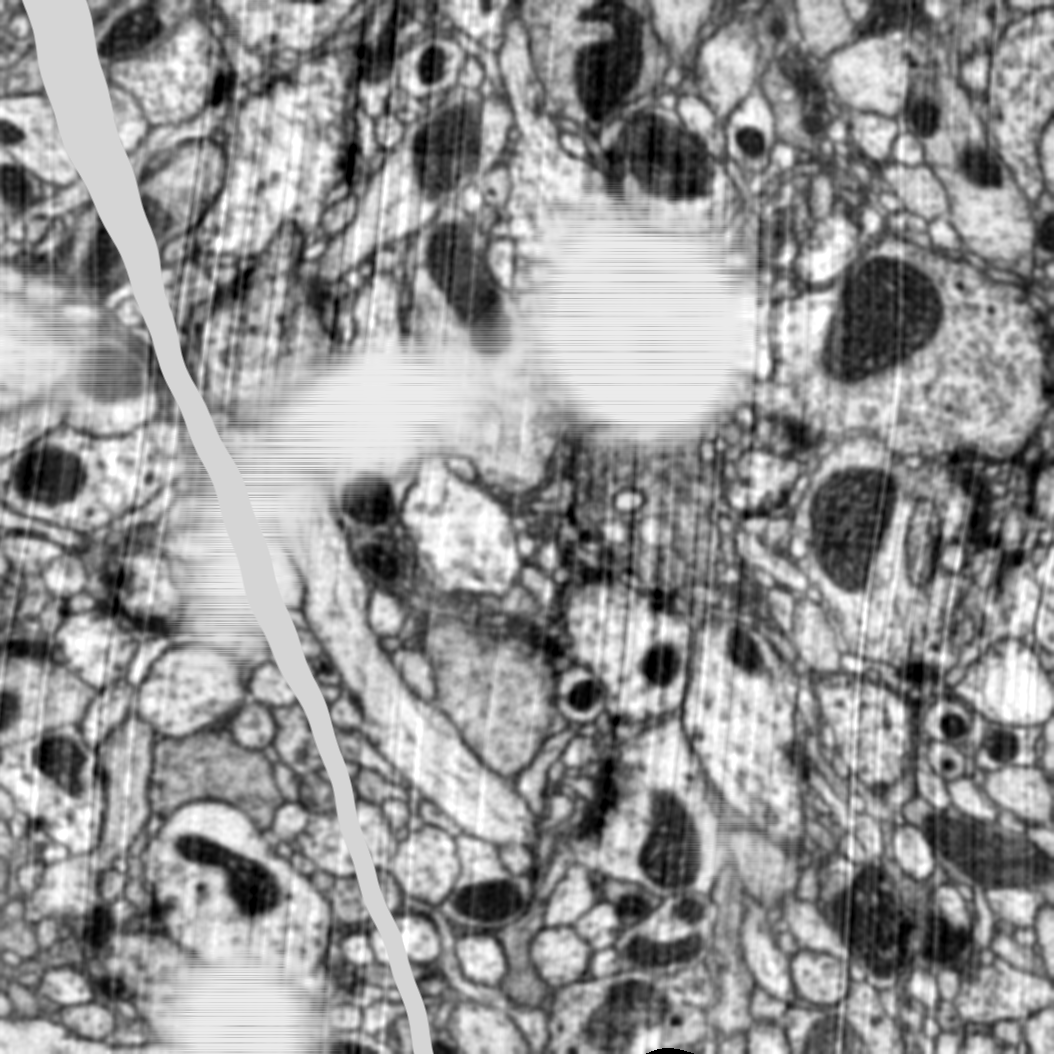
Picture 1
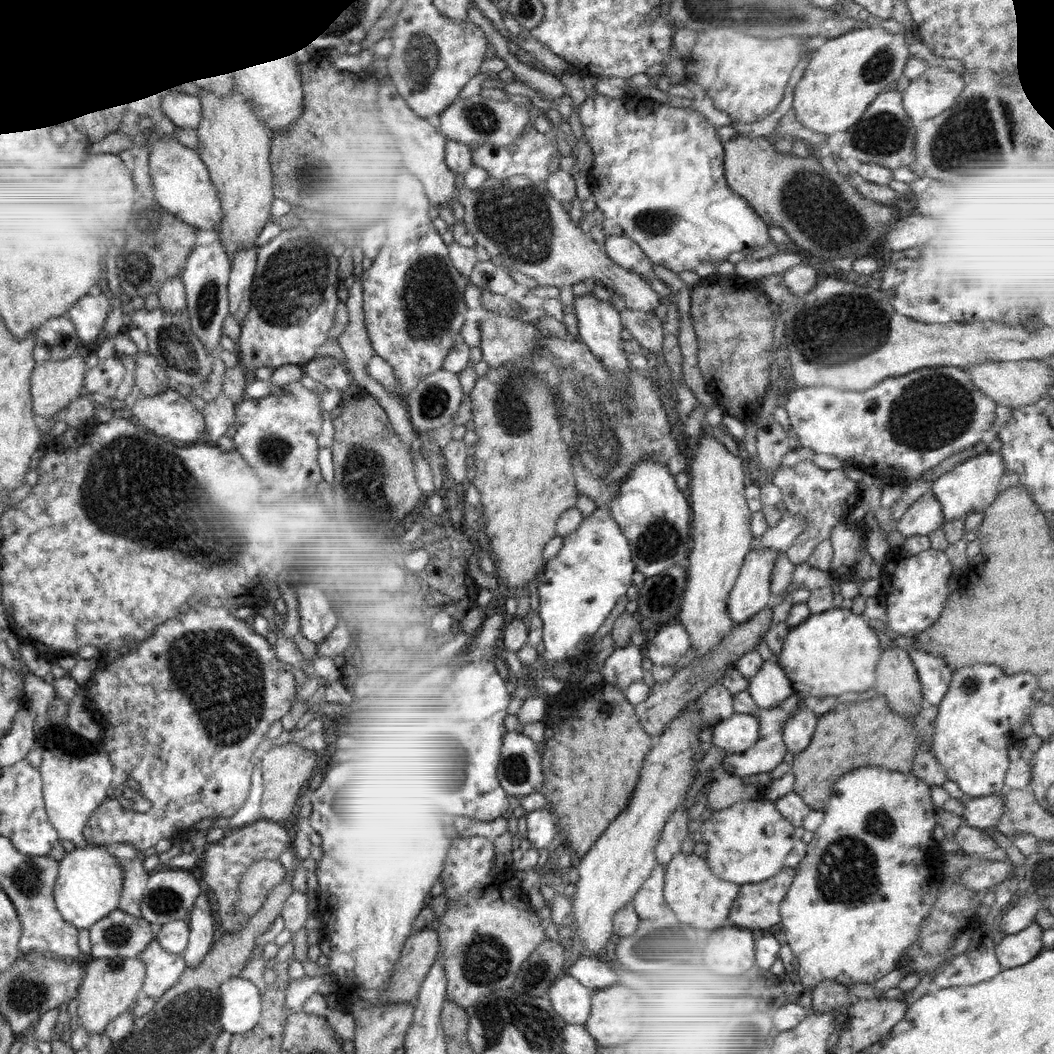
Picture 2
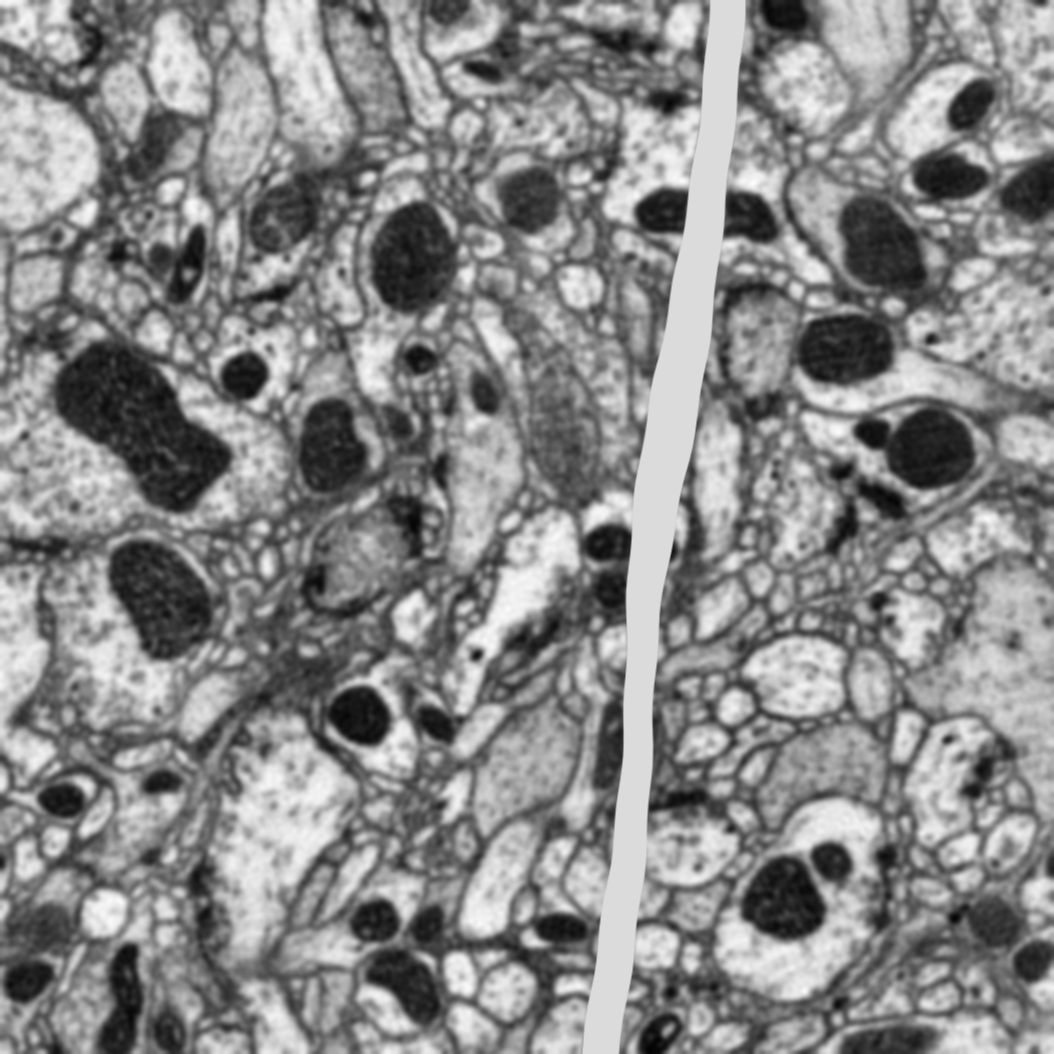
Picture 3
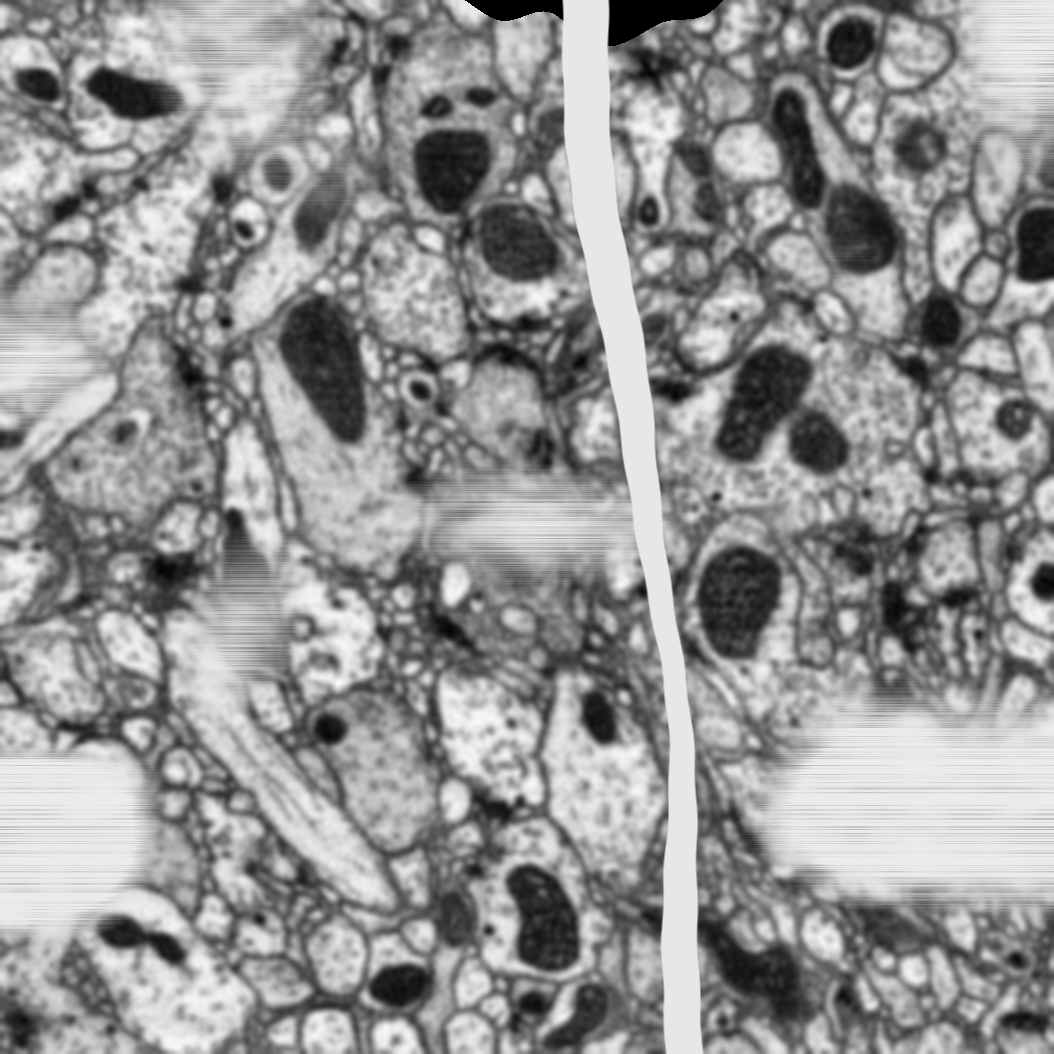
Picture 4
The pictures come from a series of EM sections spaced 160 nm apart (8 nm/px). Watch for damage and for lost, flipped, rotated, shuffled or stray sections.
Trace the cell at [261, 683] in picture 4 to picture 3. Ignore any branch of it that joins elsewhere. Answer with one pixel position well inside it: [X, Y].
[615, 647]

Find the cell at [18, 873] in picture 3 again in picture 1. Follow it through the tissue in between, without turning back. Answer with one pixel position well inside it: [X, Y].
[968, 795]

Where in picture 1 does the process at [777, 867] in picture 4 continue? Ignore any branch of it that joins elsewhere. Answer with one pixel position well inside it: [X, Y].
[871, 727]

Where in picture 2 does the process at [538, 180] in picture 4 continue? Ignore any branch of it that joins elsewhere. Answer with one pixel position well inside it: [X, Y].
[238, 289]

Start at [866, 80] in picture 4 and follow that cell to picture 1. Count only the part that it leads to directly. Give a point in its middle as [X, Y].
[975, 72]

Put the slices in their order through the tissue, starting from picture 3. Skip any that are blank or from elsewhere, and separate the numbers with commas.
3, 2, 1, 4

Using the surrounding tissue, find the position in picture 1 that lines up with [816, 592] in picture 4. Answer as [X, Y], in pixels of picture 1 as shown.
[925, 514]

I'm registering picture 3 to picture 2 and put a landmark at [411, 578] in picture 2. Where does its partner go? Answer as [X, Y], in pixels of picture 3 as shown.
[363, 525]

